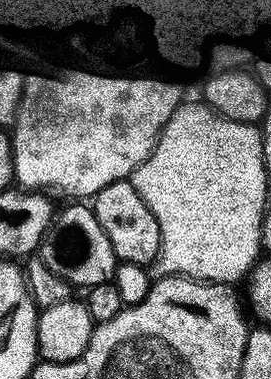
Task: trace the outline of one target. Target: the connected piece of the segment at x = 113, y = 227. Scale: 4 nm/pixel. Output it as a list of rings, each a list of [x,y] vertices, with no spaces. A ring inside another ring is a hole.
[[[128,179],[106,185],[106,189],[92,196],[90,206],[98,217],[98,225],[102,225],[106,237],[110,237],[110,245],[114,245],[114,253],[119,262],[148,267],[158,257],[162,245],[158,220],[154,213],[150,213],[150,205],[138,197],[134,185]]]

